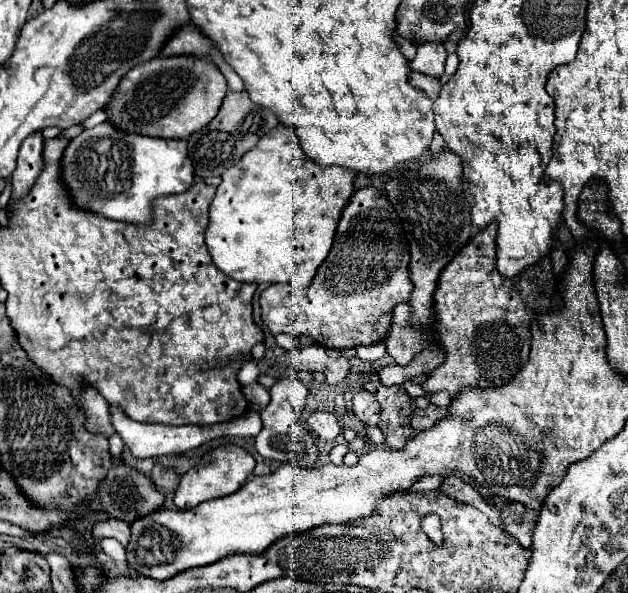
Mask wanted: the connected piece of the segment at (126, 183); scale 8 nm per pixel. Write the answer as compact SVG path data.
M100 123L92 129L84 129L82 135L74 137L64 151L62 179L68 185L70 195L78 207L94 213L102 213L110 219L122 219L130 223L152 223L152 201L160 195L184 193L194 183L194 167L188 157L184 139L162 139L126 133L112 123Z

